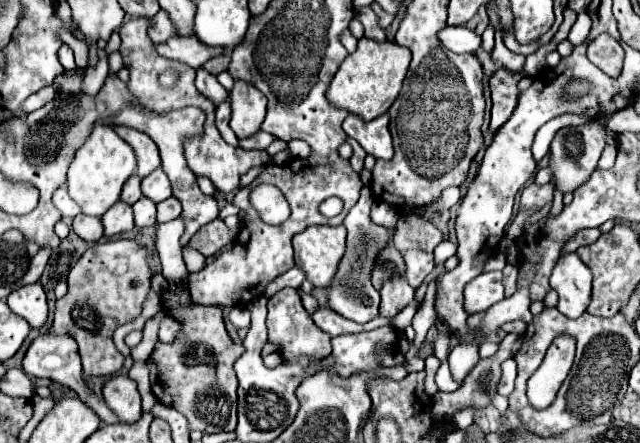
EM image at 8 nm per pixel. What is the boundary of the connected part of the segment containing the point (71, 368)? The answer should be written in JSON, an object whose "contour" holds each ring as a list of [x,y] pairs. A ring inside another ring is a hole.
{"contour":[[[44,333],[40,337],[36,337],[28,351],[26,351],[26,357],[22,361],[22,367],[24,367],[24,373],[26,375],[32,375],[32,377],[46,377],[54,383],[60,383],[60,385],[66,385],[70,389],[74,389],[86,405],[90,405],[104,423],[118,423],[118,417],[114,417],[114,413],[110,413],[110,409],[106,409],[104,401],[102,399],[96,399],[94,393],[90,393],[82,381],[82,365],[80,365],[80,355],[78,355],[78,345],[76,341],[70,337],[70,335],[50,335],[50,333]]]}

